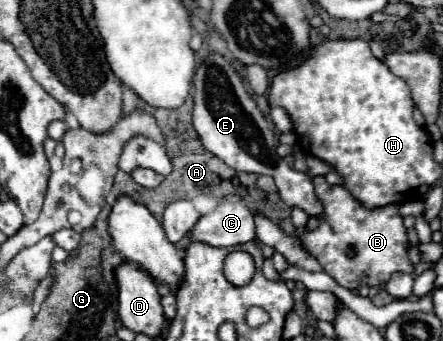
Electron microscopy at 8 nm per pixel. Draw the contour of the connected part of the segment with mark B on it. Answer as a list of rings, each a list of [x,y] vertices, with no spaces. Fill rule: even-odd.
[[[315,176],[313,184],[315,194],[323,202],[325,210],[321,216],[309,218],[309,224],[305,228],[299,228],[297,236],[301,238],[307,252],[315,260],[319,260],[323,270],[333,276],[337,284],[355,290],[361,282],[367,286],[377,286],[389,280],[393,272],[415,272],[415,266],[407,256],[409,238],[397,204],[377,210],[365,210],[343,186],[331,186],[323,176]],[[349,246],[355,248],[355,258],[347,258]]]

